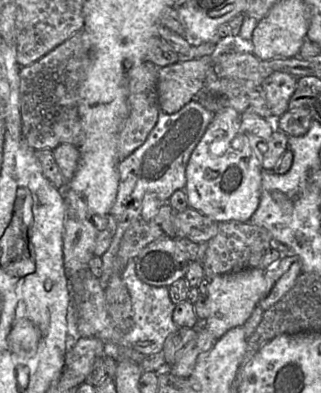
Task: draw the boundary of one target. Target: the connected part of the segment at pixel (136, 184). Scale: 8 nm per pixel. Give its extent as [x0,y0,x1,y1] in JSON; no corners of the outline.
[100,99,214,290]

